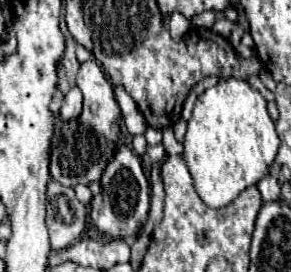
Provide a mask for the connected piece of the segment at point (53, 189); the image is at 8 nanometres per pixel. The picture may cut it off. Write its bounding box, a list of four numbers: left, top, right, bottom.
[46,181,86,251]

